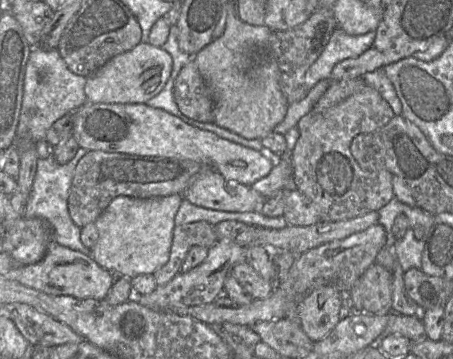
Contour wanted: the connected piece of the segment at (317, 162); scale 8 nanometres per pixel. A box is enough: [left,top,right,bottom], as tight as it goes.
[291,85,394,222]

